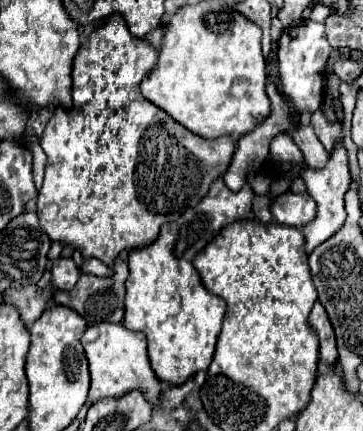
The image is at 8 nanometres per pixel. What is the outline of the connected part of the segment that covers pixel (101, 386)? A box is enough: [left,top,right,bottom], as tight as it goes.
[81,322,161,404]

